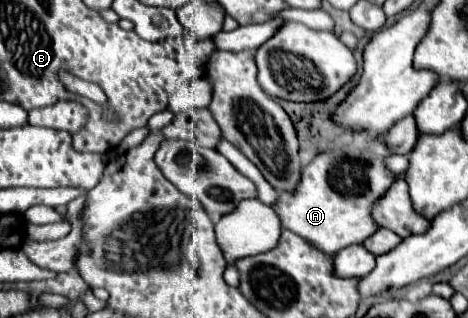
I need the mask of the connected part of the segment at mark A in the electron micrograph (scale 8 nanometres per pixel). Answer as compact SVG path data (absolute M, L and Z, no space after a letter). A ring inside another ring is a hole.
M368 132L356 134L352 144L320 152L308 166L302 168L302 176L294 192L278 192L278 200L272 204L272 210L282 220L282 228L296 232L328 256L334 256L350 244L364 242L378 228L370 218L370 208L394 182L392 172L382 164L382 158L388 154L390 152L384 148L382 138L376 134L370 136ZM338 172L352 172L352 186L344 184L344 174ZM336 182L342 182L340 186L344 192L338 190Z

